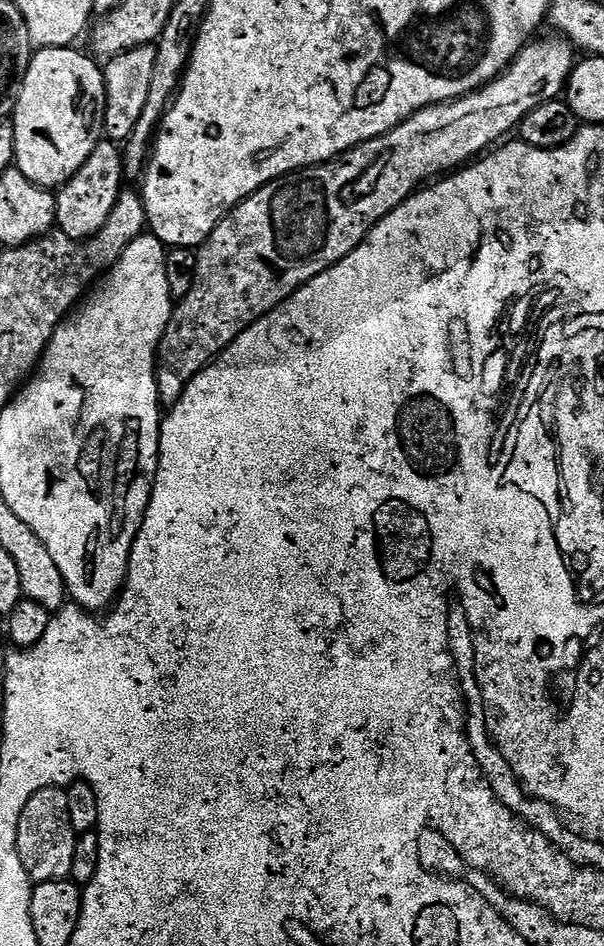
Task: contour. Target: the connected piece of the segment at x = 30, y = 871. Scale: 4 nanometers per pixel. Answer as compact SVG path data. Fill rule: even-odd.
M63 787L38 790L38 794L34 794L34 798L24 801L22 818L18 818L16 849L18 858L22 858L22 866L25 867L26 874L29 875L33 885L45 884L51 880L66 880L71 877L77 839L78 833L74 830L74 826L70 826L70 798Z

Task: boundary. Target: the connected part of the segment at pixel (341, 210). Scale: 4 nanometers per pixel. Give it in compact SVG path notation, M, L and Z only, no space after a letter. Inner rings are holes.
M537 39L529 42L516 55L509 68L479 92L450 100L446 104L431 104L428 108L418 110L409 120L403 120L401 124L394 126L384 136L360 144L344 155L337 156L335 160L329 160L327 164L302 168L288 176L271 180L253 196L247 196L227 216L223 216L196 252L194 286L190 286L190 294L186 294L186 298L173 307L172 317L160 340L156 385L161 405L176 404L188 383L221 352L226 351L236 341L238 334L273 312L303 284L310 283L330 266L342 262L346 254L353 252L364 241L366 234L377 222L386 218L386 214L393 212L421 185L441 174L451 173L467 165L473 158L487 153L493 145L505 139L503 136L507 132L515 133L522 118L526 118L530 110L538 110L538 106L546 102L561 99L572 69L578 63L578 56L567 40L552 39L556 40Z

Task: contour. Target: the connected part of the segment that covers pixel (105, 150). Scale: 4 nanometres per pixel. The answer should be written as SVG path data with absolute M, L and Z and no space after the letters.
M107 138L101 139L100 144L94 146L94 150L90 150L90 158L86 158L86 162L82 162L80 169L56 192L56 228L58 231L66 234L71 240L88 240L94 234L98 234L98 230L106 226L106 218L110 218L110 210L114 210L122 191L120 183L125 183L125 180L124 154L121 145Z

